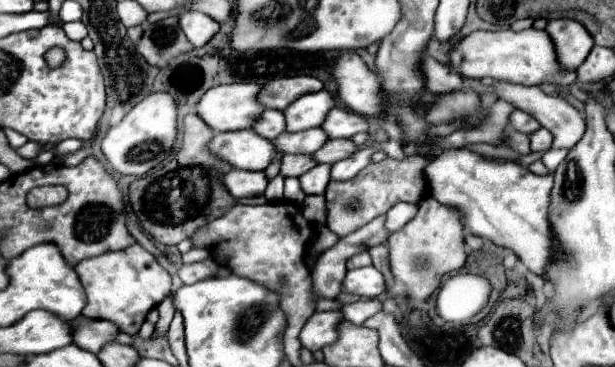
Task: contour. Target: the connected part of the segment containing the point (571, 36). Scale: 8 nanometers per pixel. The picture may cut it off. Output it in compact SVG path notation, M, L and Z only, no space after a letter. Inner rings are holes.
M550 20L546 32L552 36L560 66L564 66L564 70L568 72L574 72L586 60L594 46L588 30L576 20Z

